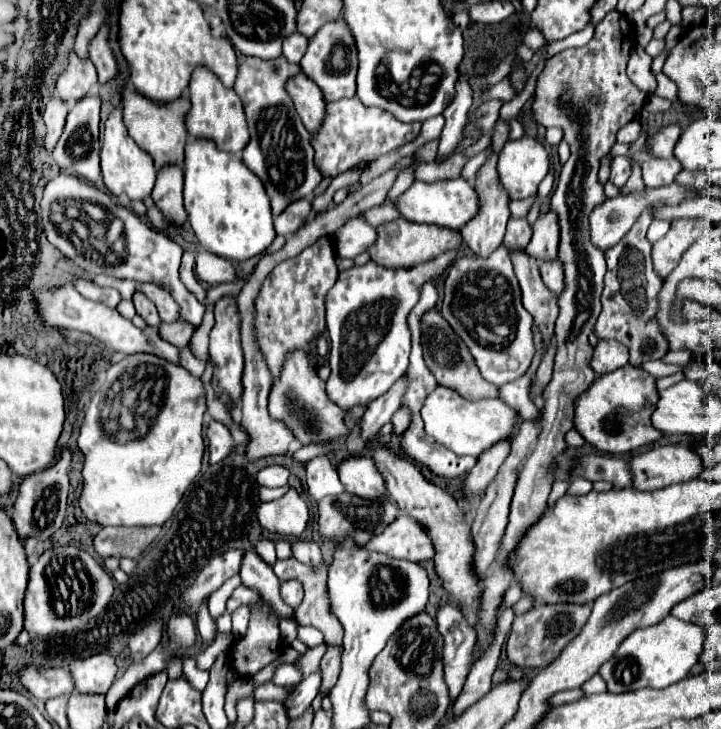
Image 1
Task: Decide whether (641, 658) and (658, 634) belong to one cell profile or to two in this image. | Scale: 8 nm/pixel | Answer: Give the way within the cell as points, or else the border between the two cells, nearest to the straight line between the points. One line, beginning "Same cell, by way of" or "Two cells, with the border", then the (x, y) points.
Same cell, by way of (652, 646)

